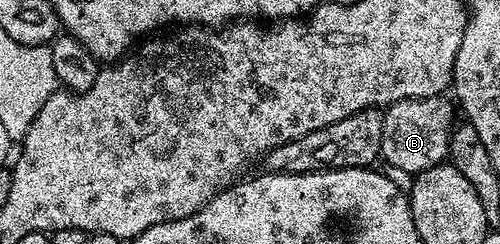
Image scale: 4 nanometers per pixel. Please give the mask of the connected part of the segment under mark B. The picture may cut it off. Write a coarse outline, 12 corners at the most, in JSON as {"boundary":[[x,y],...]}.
{"boundary":[[448,97],[392,103],[381,158],[408,176],[449,158]]}

